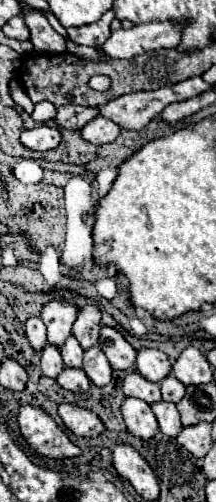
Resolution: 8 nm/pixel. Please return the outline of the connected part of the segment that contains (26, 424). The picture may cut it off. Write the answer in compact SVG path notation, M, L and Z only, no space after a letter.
M25 405L19 411L17 425L25 441L35 449L41 457L49 459L67 459L79 457L81 449L75 447L69 437L57 427L57 423L39 407Z

